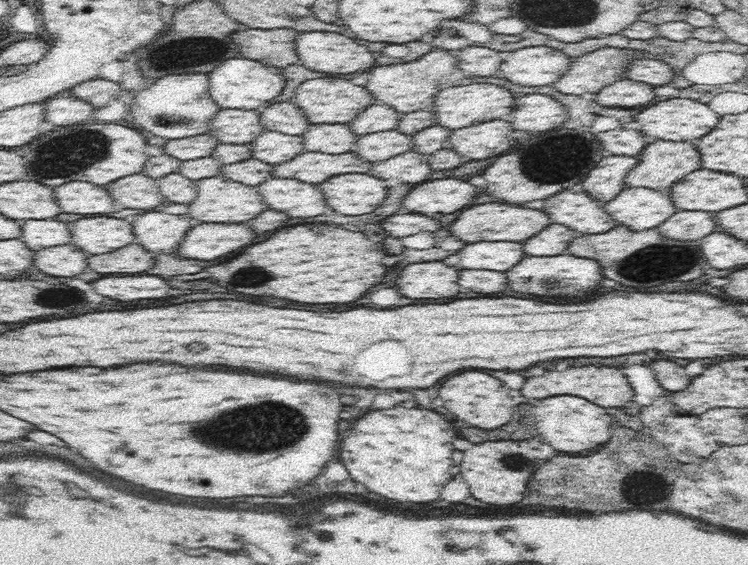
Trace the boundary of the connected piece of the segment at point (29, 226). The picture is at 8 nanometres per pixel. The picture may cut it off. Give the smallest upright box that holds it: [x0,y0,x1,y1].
[20,220,72,252]

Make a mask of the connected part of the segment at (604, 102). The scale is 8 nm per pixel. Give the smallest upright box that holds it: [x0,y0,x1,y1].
[592,78,655,108]

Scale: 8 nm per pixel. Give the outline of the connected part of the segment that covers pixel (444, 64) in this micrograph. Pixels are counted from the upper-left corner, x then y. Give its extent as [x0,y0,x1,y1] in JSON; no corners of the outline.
[366,48,468,114]

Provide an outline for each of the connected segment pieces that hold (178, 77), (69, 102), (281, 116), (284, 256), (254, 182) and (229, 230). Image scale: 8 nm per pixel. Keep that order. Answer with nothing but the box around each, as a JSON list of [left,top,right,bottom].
[[128,74,222,139],[44,93,96,126],[260,100,310,136],[188,224,388,304],[219,157,272,187],[178,223,254,260]]

